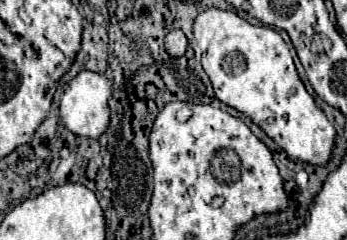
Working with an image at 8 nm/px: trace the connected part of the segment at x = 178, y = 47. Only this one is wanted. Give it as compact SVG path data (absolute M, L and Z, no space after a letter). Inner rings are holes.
M173 29L165 37L165 49L171 57L181 57L187 49L187 37L183 35L181 29Z

